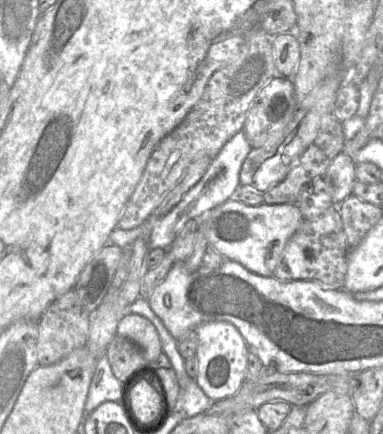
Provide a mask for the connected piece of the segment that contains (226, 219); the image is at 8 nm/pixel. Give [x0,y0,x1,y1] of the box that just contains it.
[197,198,303,276]

